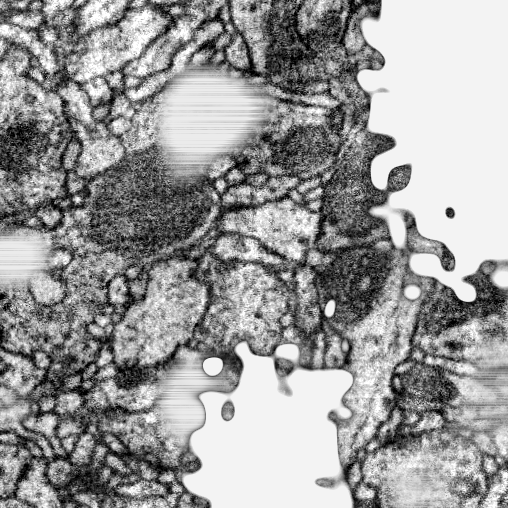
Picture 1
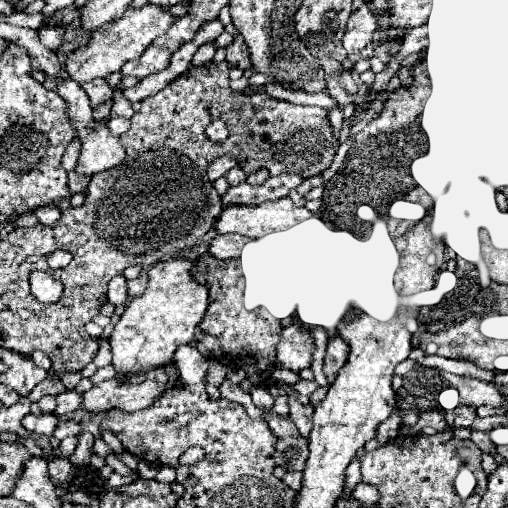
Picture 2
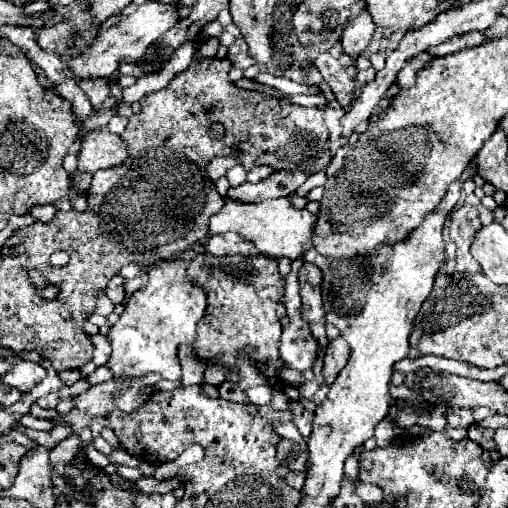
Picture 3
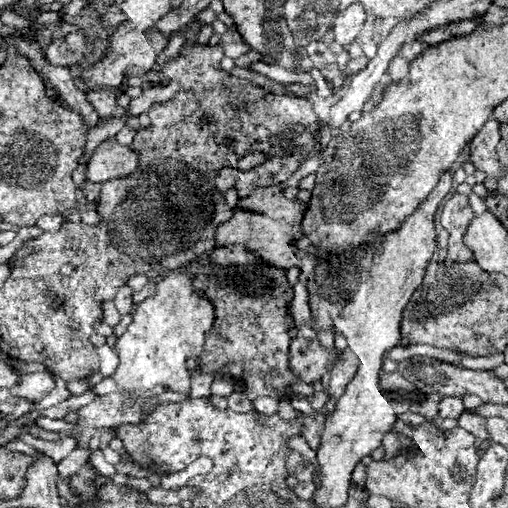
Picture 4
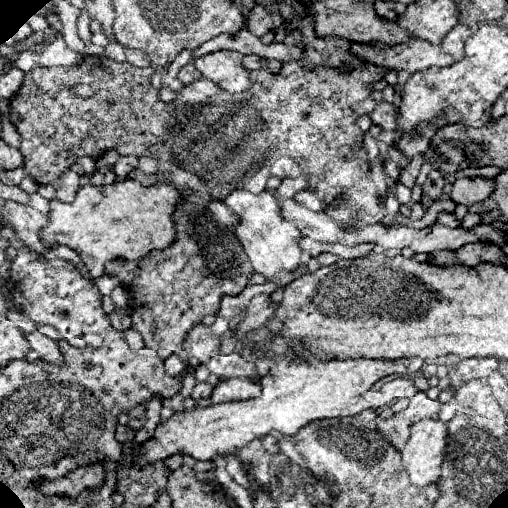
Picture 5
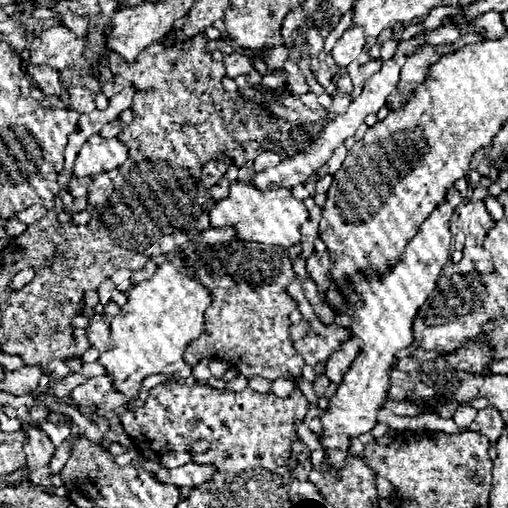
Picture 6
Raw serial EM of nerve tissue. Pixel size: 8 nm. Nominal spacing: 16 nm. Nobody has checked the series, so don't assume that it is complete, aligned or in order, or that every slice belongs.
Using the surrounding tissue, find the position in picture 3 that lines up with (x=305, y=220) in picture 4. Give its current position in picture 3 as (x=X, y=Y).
(x=313, y=231)

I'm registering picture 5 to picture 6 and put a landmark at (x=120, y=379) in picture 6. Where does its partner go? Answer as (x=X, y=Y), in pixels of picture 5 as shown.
(x=48, y=228)

